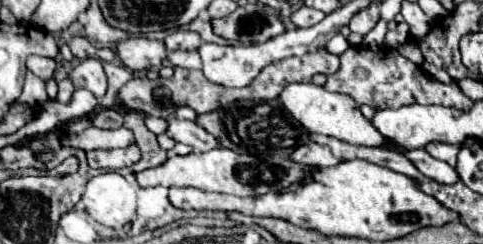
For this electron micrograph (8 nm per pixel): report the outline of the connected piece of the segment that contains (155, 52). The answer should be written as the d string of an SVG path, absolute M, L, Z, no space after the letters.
M136 36L136 38L128 38L124 42L118 42L116 54L124 62L124 66L130 70L148 70L154 66L158 68L168 58L168 50L166 50L164 42L148 40L144 36Z

